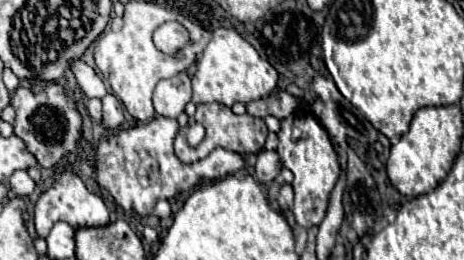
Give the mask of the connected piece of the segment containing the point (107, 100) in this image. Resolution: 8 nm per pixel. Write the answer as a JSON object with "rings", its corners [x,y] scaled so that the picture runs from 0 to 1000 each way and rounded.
{"rings":[[[228,362],[220,377],[220,423],[224,423],[220,477],[233,500],[246,500],[246,492],[254,492],[267,469],[267,408],[246,362]]]}

